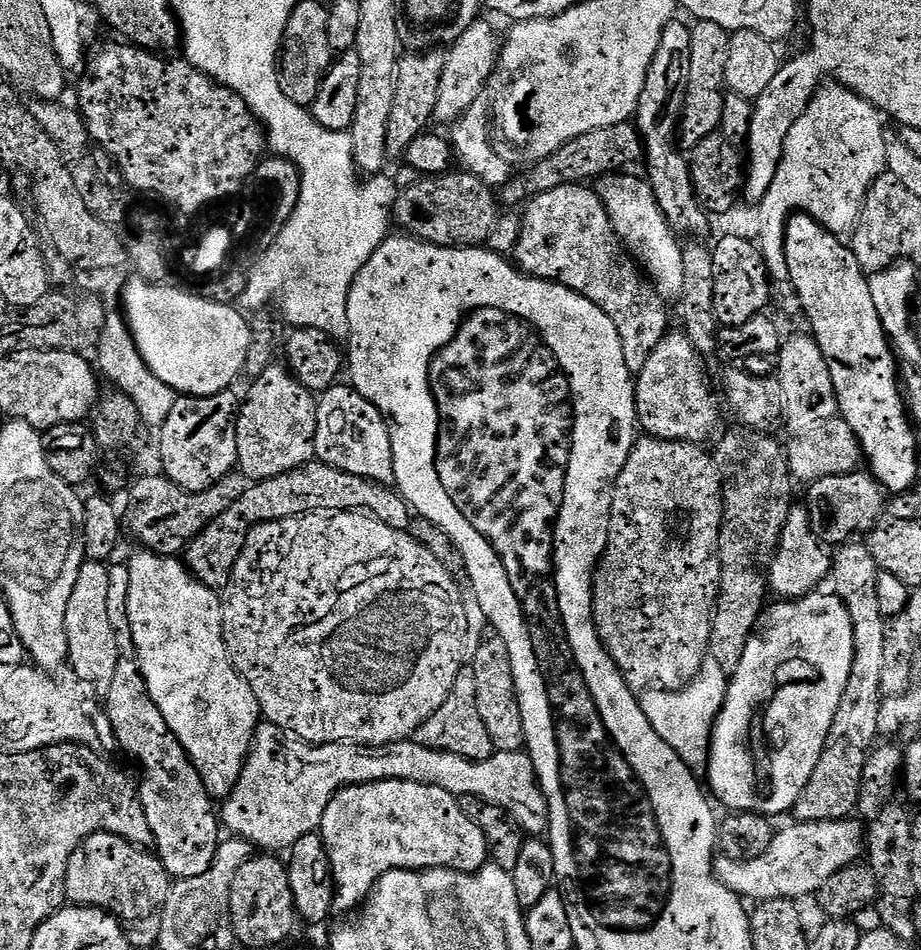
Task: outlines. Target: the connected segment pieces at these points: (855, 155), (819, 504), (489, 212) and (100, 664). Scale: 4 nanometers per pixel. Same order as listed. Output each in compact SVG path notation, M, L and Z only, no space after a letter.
M835 82L825 83L823 86L817 88L816 94L806 106L802 118L798 118L798 122L794 122L790 134L786 134L784 147L780 153L780 165L776 171L778 173L778 178L774 178L773 180L773 182L778 182L780 176L782 176L782 188L794 188L794 192L798 194L798 204L792 206L792 214L812 216L827 232L832 232L836 237L844 238L851 234L851 232L856 229L856 219L860 216L860 209L864 199L868 197L870 186L888 167L888 163L886 162L886 146L888 145L888 140L886 139L886 135L884 136L883 123L885 124L885 121L882 119L878 109L869 103L868 100L864 100L862 97L851 92L848 88L843 88L840 84Z
M864 470L813 480L807 488L809 520L807 523L825 545L841 546L859 537L856 536L859 532L871 533L886 508L885 489L877 484L875 476Z
M452 170L443 176L430 176L427 178L417 179L417 184L412 184L408 189L401 191L399 195L397 195L396 203L392 205L391 215L394 217L395 223L396 220L401 224L403 231L407 233L407 235L417 239L423 240L426 244L437 244L440 248L455 248L457 250L461 248L479 248L481 245L485 243L484 239L487 238L488 235L491 234L492 231L496 228L496 200L492 197L494 194L493 189L487 184L484 184L483 181L479 179L479 177L473 175L470 172L463 170Z
M81 563L74 590L66 602L64 630L68 639L67 663L72 664L71 675L93 689L107 690L116 673L120 652L116 648L116 635L108 617L106 594L109 569L103 563Z

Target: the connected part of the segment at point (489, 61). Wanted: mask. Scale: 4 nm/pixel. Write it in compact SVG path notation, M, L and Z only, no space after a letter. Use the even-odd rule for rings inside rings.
M471 24L465 27L464 31L451 41L447 49L444 65L438 82L436 105L432 115L436 121L445 126L457 121L465 112L473 107L472 104L485 91L485 83L493 71L494 63L498 55L498 38L492 33L488 24Z

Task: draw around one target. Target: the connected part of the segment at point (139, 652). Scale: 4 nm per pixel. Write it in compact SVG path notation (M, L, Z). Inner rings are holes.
M140 550L140 553L132 561L127 561L126 567L128 569L128 622L131 633L131 647L134 649L136 666L140 671L140 676L144 679L145 685L148 688L148 696L152 700L152 704L160 711L161 717L166 722L166 726L172 734L173 741L179 747L180 744L184 747L183 755L196 768L197 774L201 778L203 789L207 795L212 798L216 798L216 796L226 798L231 794L232 788L236 785L244 769L244 763L248 760L248 752L252 749L252 735L261 723L262 713L260 711L260 704L257 702L254 693L250 690L250 686L236 673L231 660L228 658L228 650L224 647L222 608L218 600L216 604L217 593L213 589L205 586L205 584L198 583L179 559L173 558L168 554Z

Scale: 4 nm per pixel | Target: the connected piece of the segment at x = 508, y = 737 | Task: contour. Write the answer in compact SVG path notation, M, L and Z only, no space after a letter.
M498 638L484 640L476 652L476 664L480 669L472 672L476 687L476 709L482 726L490 736L493 749L497 752L519 752L524 748L524 731L520 718L520 708L516 704L516 687L512 678L512 667L508 652Z

